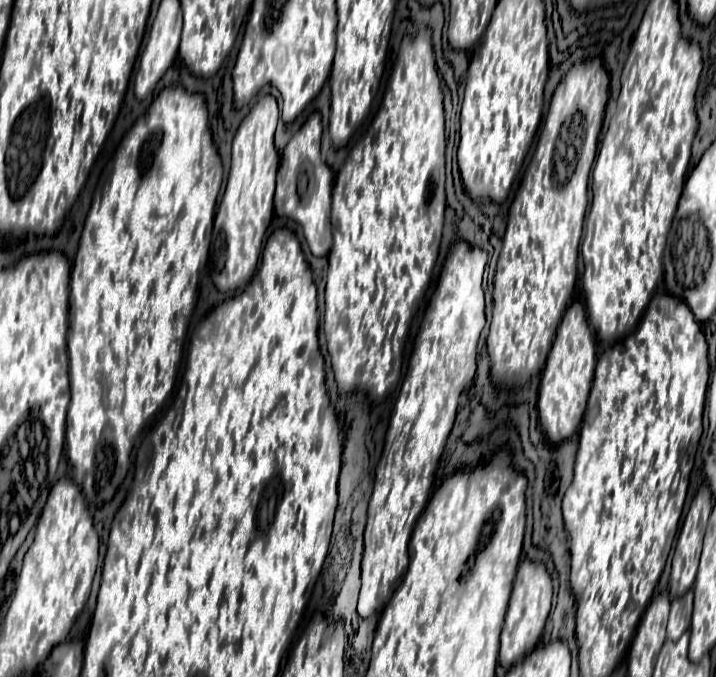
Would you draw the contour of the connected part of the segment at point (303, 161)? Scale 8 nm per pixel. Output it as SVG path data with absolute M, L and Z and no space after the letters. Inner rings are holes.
M315 113L307 123L291 137L289 145L281 155L281 167L277 173L277 191L275 191L275 213L279 217L289 217L303 227L309 249L315 257L327 257L333 245L331 231L331 181L333 173L321 161L321 117ZM301 175L307 175L309 187L307 193L297 191L297 181Z

